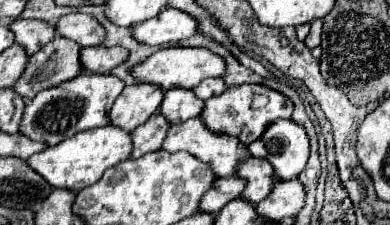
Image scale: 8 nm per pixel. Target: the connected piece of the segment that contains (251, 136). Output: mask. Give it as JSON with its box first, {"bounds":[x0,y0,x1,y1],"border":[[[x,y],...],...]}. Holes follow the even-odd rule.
{"bounds":[202,84,294,144],"border":[[[248,84],[244,86],[232,86],[228,88],[224,94],[216,96],[216,98],[208,98],[206,100],[206,106],[202,110],[202,118],[204,118],[204,124],[210,128],[210,130],[216,130],[216,132],[226,132],[230,136],[238,136],[240,140],[244,140],[244,144],[250,144],[254,142],[256,138],[260,138],[264,134],[264,130],[280,120],[280,118],[290,118],[294,112],[294,104],[290,102],[290,98],[286,98],[282,92],[276,92],[276,90],[270,90],[266,86],[260,86],[260,84],[254,84],[254,88],[250,88]],[[258,92],[264,92],[270,100],[264,108],[258,108],[258,110],[250,110],[250,96],[252,94],[258,94]]]}

